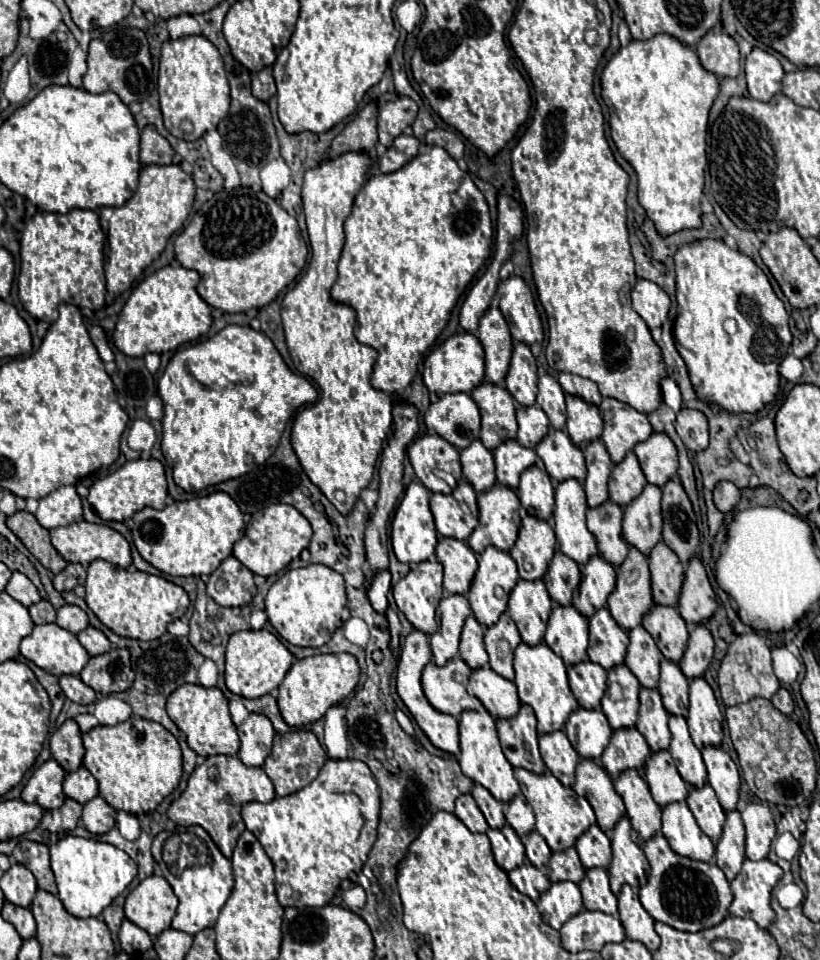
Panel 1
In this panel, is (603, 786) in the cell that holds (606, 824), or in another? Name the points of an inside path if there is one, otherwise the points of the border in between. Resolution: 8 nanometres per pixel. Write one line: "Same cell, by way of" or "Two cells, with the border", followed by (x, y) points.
Same cell, by way of (603, 807)

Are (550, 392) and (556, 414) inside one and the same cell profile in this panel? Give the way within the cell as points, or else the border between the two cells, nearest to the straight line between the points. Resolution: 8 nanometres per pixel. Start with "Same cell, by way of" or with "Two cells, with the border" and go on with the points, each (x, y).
Same cell, by way of (545, 405)

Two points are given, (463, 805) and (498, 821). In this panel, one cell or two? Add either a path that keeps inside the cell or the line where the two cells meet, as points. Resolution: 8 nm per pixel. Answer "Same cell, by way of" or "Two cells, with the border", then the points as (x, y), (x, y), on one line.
Two cells, with the border (470, 793), (473, 795), (479, 810), (483, 813), (490, 827)

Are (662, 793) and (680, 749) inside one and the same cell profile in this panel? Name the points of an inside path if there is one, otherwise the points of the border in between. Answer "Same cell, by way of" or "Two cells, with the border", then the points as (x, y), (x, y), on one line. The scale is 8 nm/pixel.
Two cells, with the border (668, 750), (675, 761), (675, 766), (681, 778), (688, 784), (689, 788)

